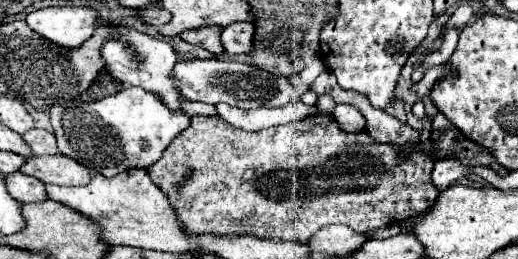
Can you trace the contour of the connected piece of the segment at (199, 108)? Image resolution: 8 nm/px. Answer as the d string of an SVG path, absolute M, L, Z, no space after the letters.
M186 103L184 105L186 115L216 115L214 105L208 103Z

